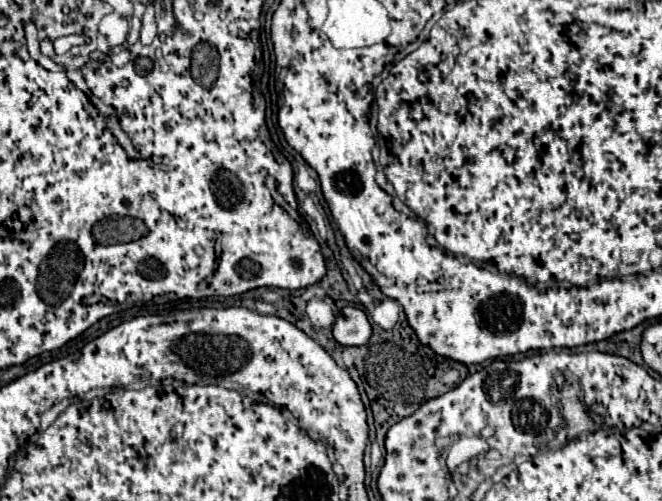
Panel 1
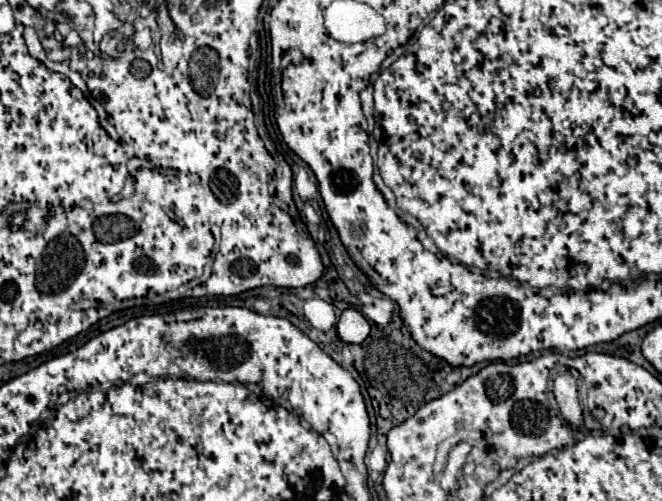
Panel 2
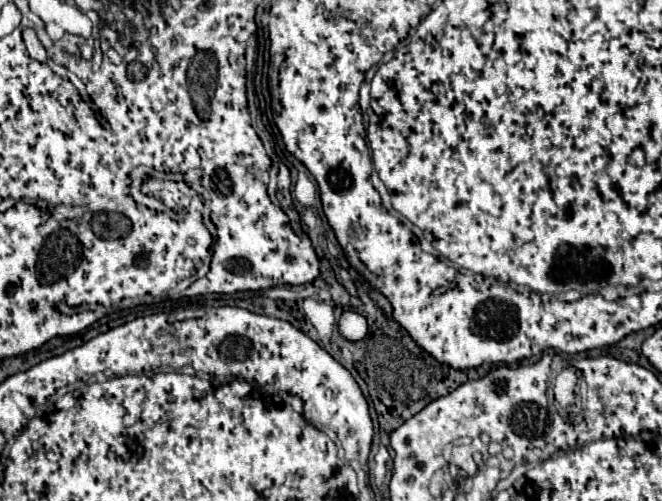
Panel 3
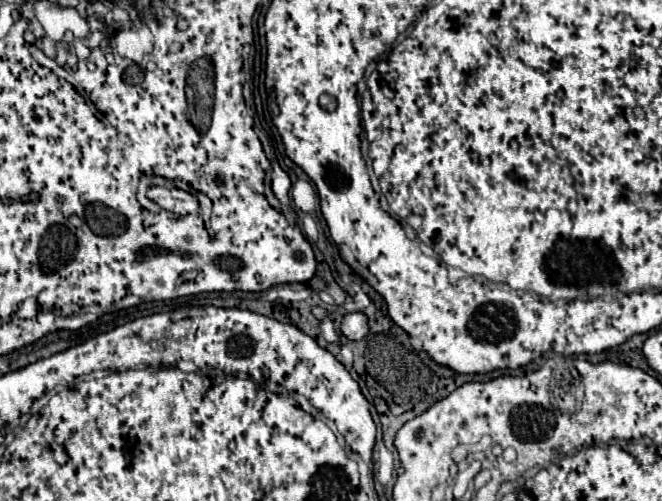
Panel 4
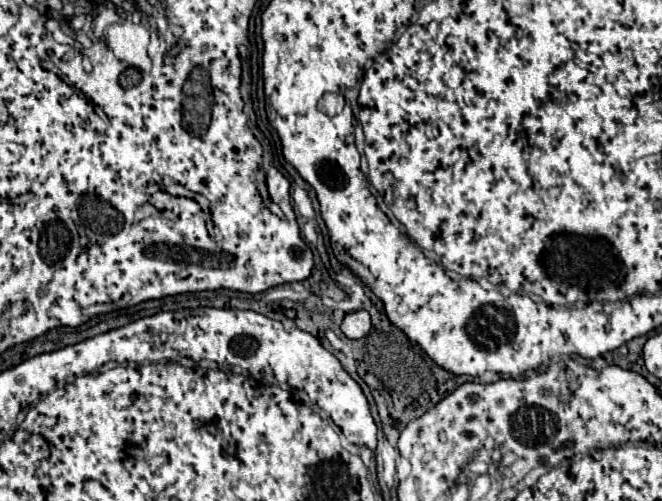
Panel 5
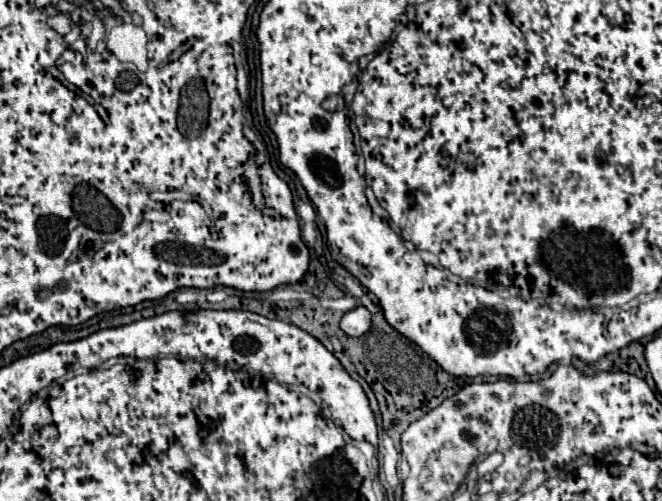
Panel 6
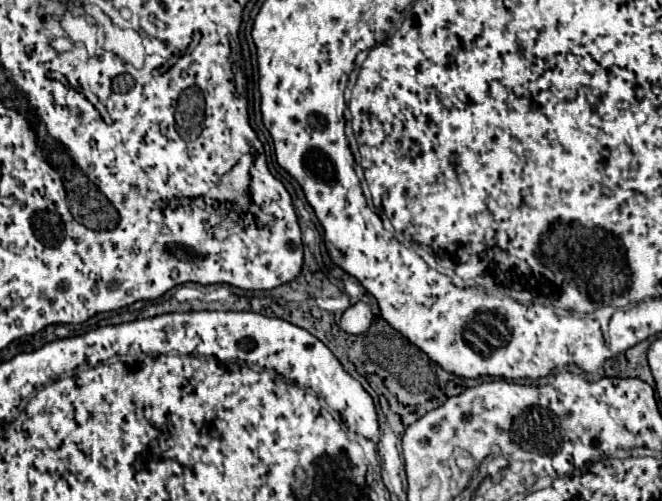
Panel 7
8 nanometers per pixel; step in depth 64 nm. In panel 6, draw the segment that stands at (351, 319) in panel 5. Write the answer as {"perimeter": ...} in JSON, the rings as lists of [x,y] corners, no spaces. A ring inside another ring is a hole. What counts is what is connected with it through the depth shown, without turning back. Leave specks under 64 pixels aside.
{"perimeter":[[[358,306],[350,312],[346,312],[342,322],[340,322],[340,328],[348,336],[362,336],[370,328],[370,312],[364,306]]]}

